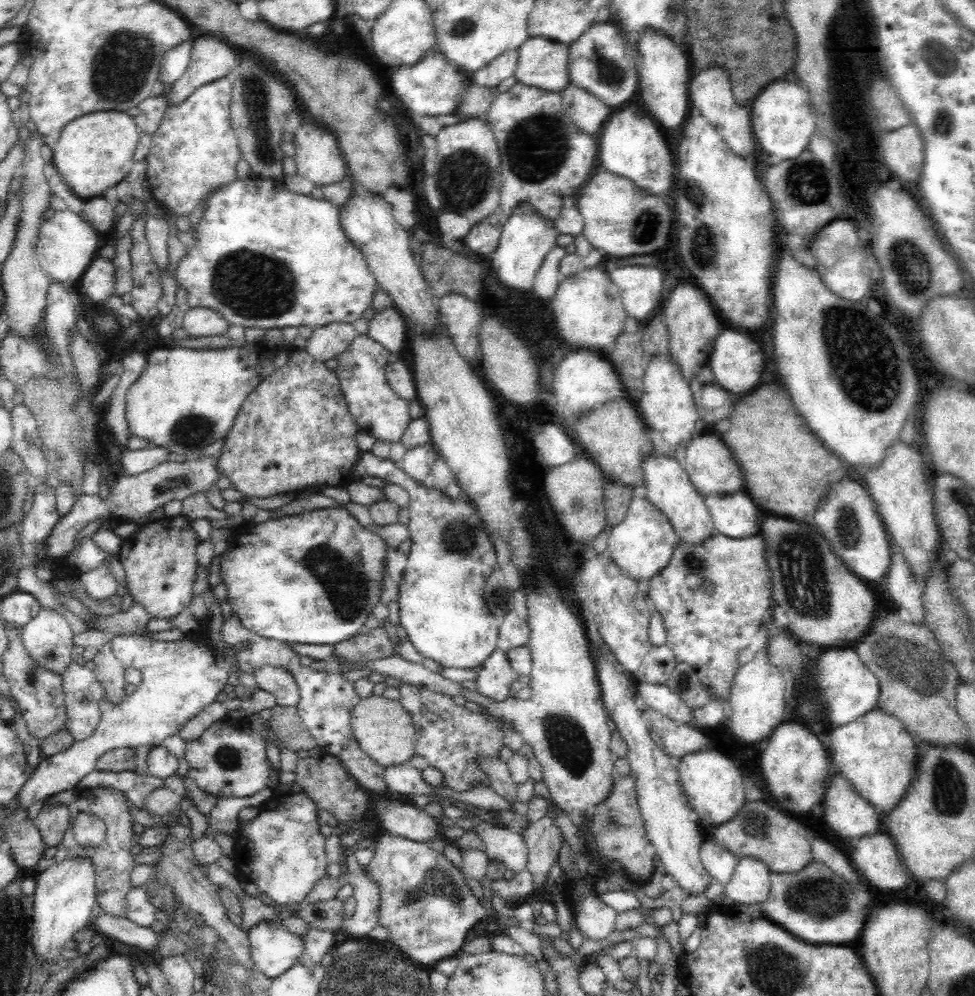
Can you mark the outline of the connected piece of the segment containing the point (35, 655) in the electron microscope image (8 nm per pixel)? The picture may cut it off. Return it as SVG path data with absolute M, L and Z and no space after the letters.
M41 608L39 613L21 628L21 637L28 654L46 670L62 674L72 663L74 640L72 629L62 614Z

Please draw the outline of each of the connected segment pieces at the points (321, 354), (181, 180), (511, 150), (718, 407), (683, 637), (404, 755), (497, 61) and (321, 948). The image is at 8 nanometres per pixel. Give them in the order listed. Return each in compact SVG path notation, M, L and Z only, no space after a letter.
M331 322L313 329L304 349L317 361L326 362L342 354L357 335L353 324Z
M219 78L195 90L182 104L168 106L158 130L151 136L147 162L147 180L154 200L172 217L191 217L196 207L220 187L237 178L236 165L241 159L237 136L231 121L232 78Z
M518 82L508 92L496 96L488 110L486 122L492 128L502 154L502 168L499 168L502 174L499 209L510 216L520 202L527 202L542 216L555 220L560 209L576 198L581 186L590 178L588 170L592 170L598 154L598 146L592 136L579 129L566 114L560 93Z
M715 381L702 384L702 386L693 385L693 398L698 408L698 413L706 422L716 422L720 418L726 418L728 412L732 411L732 394Z
M715 532L697 544L680 542L675 547L670 562L649 579L647 602L652 611L662 615L667 630L666 643L676 660L691 664L697 670L702 684L708 688L708 693L719 696L726 702L730 698L729 689L740 667L738 653L750 644L772 606L771 578L765 551L766 544L760 534L748 538L729 538Z
M382 694L361 698L352 709L351 727L358 744L380 766L409 761L415 754L417 732L411 714L398 699L388 699Z
M510 49L494 58L481 70L476 70L471 78L478 86L496 86L502 80L511 78L515 74L518 60L518 49Z
M310 927L308 933L303 936L303 939L304 954L300 956L299 964L308 968L320 966L324 957L332 953L337 946L334 933L328 930Z

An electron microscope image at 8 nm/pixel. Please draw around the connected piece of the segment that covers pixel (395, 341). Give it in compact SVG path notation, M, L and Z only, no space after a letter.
M394 306L386 308L369 321L368 336L380 343L391 356L398 356L406 345L406 321Z

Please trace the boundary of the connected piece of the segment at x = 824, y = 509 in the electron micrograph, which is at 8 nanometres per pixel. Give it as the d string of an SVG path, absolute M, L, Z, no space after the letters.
M842 480L832 484L828 496L816 506L810 522L856 576L864 580L885 579L891 565L891 541L863 482Z

